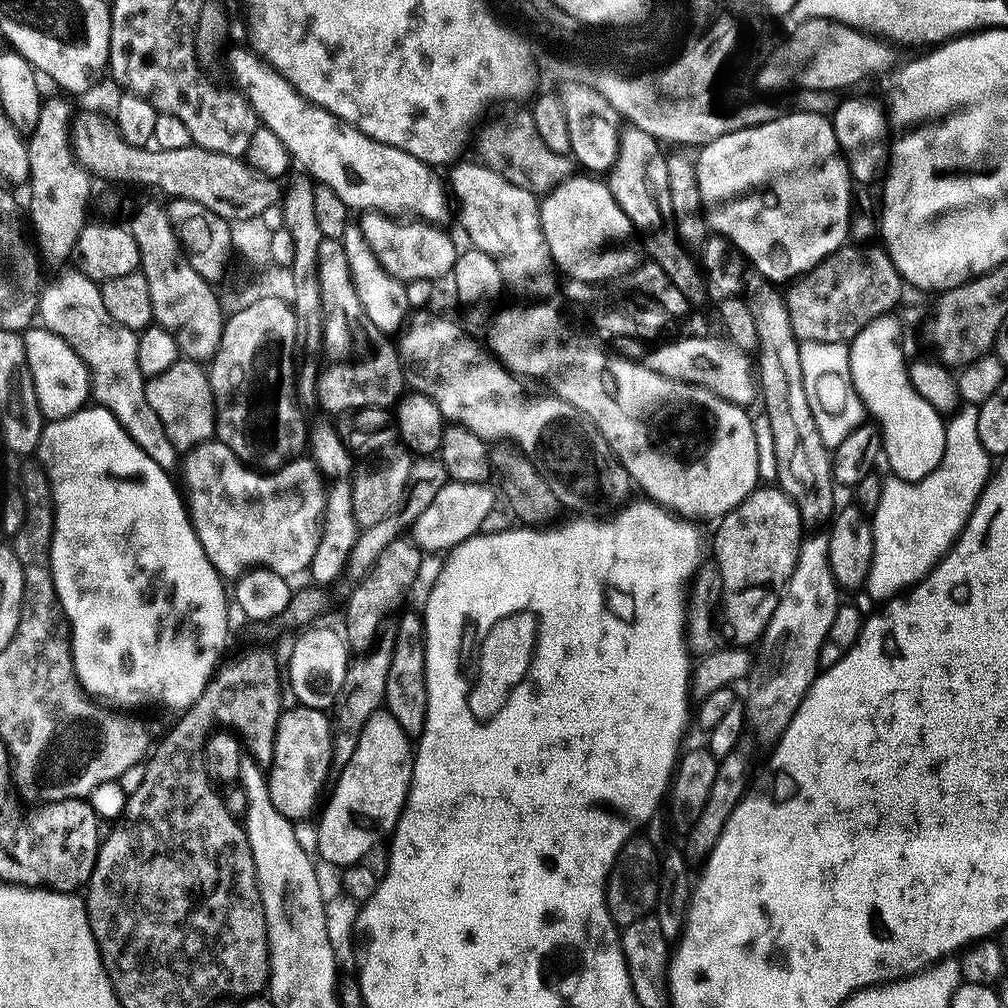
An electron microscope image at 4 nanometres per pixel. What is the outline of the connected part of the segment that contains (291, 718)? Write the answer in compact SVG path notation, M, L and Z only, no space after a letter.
M299 706L281 711L280 721L276 727L272 767L266 772L270 802L274 802L279 812L293 822L301 822L300 820L306 819L312 811L313 813L317 811L321 803L320 791L323 790L324 783L325 788L329 783L328 771L333 771L334 768L332 762L334 724L329 717L327 720L324 716L326 715L321 709Z

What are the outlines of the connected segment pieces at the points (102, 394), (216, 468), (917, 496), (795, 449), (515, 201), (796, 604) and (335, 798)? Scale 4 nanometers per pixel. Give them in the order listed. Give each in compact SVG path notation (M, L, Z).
M79 270L62 273L53 284L44 284L39 289L38 320L43 327L62 337L84 359L88 375L92 378L91 395L95 399L97 396L100 399L97 401L116 415L133 442L147 456L154 458L165 472L175 473L175 468L176 471L178 468L176 447L170 438L166 438L166 430L162 430L162 422L158 422L158 414L154 414L154 410L150 410L150 402L146 402L146 377L138 370L137 333L114 322L114 318L106 314L100 284L89 280Z
M219 438L207 440L183 457L182 472L184 468L184 482L188 486L186 504L190 511L192 528L200 540L206 558L210 558L221 577L235 578L253 566L269 568L274 574L285 578L293 578L303 568L304 571L311 569L324 519L326 480L321 476L315 460L300 459L293 458L271 474L265 474L239 460L234 450L230 450L230 446L223 444Z
M964 404L956 409L944 429L946 446L938 467L921 480L884 480L884 493L871 517L874 554L866 581L872 600L887 602L913 584L920 583L948 553L964 523L970 518L988 477L994 471L993 457L978 438L978 407Z
M752 270L744 276L742 280L742 286L744 286L742 298L748 304L750 314L752 314L754 318L754 326L758 332L758 342L756 343L758 357L760 356L760 364L758 360L758 390L762 395L762 404L764 400L764 412L766 415L768 415L768 432L770 435L772 435L772 449L770 449L770 455L774 461L774 467L776 469L775 483L787 496L789 496L790 499L792 499L794 506L798 506L798 514L800 515L801 520L804 521L805 525L818 526L821 525L818 523L820 523L822 520L826 519L825 521L827 521L829 517L833 515L834 507L832 508L832 506L836 502L836 491L838 491L838 488L832 478L832 458L830 455L830 449L825 446L825 444L822 442L822 436L818 434L818 426L814 422L814 416L810 410L808 399L806 398L806 388L804 386L804 379L802 378L802 362L800 361L801 341L796 339L796 335L794 334L794 326L790 326L790 314L788 313L788 302L785 293L781 291L781 289L779 292L779 290L776 289L779 287L777 287L773 281L767 280L761 272Z
M456 162L451 165L452 173L448 176L448 182L446 178L446 184L451 195L453 192L457 202L460 203L460 224L464 227L465 234L468 235L467 243L473 248L490 254L490 258L494 258L505 285L513 284L516 288L546 287L548 275L554 272L554 265L550 250L546 246L546 238L540 229L540 206L537 197L531 192L506 182L506 178L502 178L502 174L494 174L494 170L484 167L479 162L460 163Z
M827 531L813 532L816 532L813 536L805 535L800 541L794 574L790 574L790 582L784 587L784 594L780 597L772 621L762 637L762 645L764 644L768 653L764 656L760 681L749 694L748 700L746 699L747 723L756 723L757 734L769 742L780 739L790 718L794 718L806 690L816 679L820 668L822 642L830 630L830 622L834 622L837 608L842 603L836 579L830 570Z
M381 710L370 714L370 722L362 726L362 734L358 738L358 746L354 754L350 754L350 762L346 762L339 769L340 777L331 785L332 797L323 805L319 813L320 825L316 828L316 848L320 856L328 864L340 864L347 866L357 864L362 857L377 851L380 844L389 839L396 830L396 824L400 821L400 815L404 809L404 803L408 797L408 787L412 784L412 762L414 759L413 741L394 722L394 718L387 710Z

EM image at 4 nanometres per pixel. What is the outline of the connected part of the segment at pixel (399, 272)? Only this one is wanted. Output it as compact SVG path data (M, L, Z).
M368 210L359 217L358 223L366 242L370 242L370 250L374 250L374 258L382 262L385 270L394 278L405 282L412 279L428 279L440 282L440 279L451 273L456 264L458 247L443 232L443 227L419 218L397 218L387 212Z

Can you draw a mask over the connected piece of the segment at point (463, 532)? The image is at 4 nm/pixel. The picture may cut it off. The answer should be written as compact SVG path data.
M449 480L444 484L442 490L438 490L434 502L430 502L430 506L426 506L426 510L422 510L422 514L418 514L418 518L412 523L410 536L420 547L421 553L444 554L457 548L463 540L477 535L486 514L489 514L498 504L497 489L487 488L488 486L484 482L458 482L457 480Z

